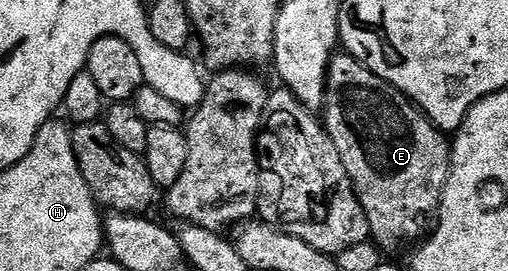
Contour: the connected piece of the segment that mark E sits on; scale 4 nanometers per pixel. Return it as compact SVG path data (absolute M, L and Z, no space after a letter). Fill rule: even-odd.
M345 53L335 54L328 65L326 98L322 101L320 115L336 145L336 153L340 153L340 161L344 161L344 169L348 169L356 197L368 217L373 242L390 251L409 239L421 240L428 231L426 215L433 216L442 201L442 190L450 172L451 140L408 96L395 91L392 84L376 77L376 73Z

